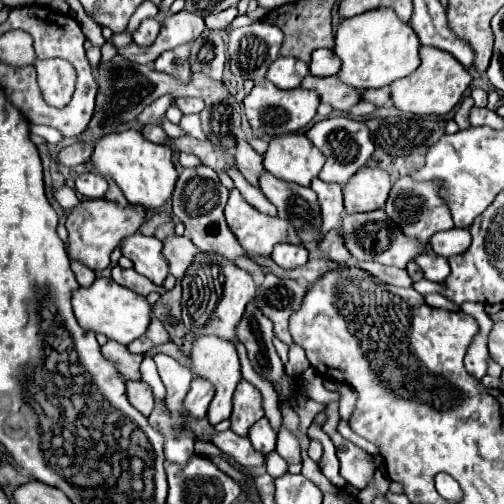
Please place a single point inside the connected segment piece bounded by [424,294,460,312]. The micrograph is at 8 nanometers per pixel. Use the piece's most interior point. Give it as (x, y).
(435, 300)

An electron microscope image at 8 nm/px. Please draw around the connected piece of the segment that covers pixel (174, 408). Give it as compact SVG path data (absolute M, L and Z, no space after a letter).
M156 354L154 362L158 366L158 374L162 384L166 386L166 404L172 414L182 414L182 400L190 388L192 374L188 368L180 366L172 356Z

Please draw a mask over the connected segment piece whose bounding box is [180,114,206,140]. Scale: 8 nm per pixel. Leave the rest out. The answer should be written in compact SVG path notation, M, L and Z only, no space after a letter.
M194 114L194 116L184 116L182 122L180 122L180 126L182 126L190 136L194 136L194 138L200 138L200 140L206 138L204 132L202 132L202 128L200 128L200 118L198 118L198 114Z

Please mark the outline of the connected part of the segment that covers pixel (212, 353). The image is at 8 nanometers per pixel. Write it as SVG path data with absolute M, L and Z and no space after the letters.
M200 336L194 340L192 344L192 352L190 352L190 370L204 380L210 380L214 384L215 395L208 407L206 417L212 426L216 426L220 420L226 420L232 412L232 394L238 386L238 382L242 380L240 374L240 360L236 354L236 346L224 338L216 338L216 336Z

